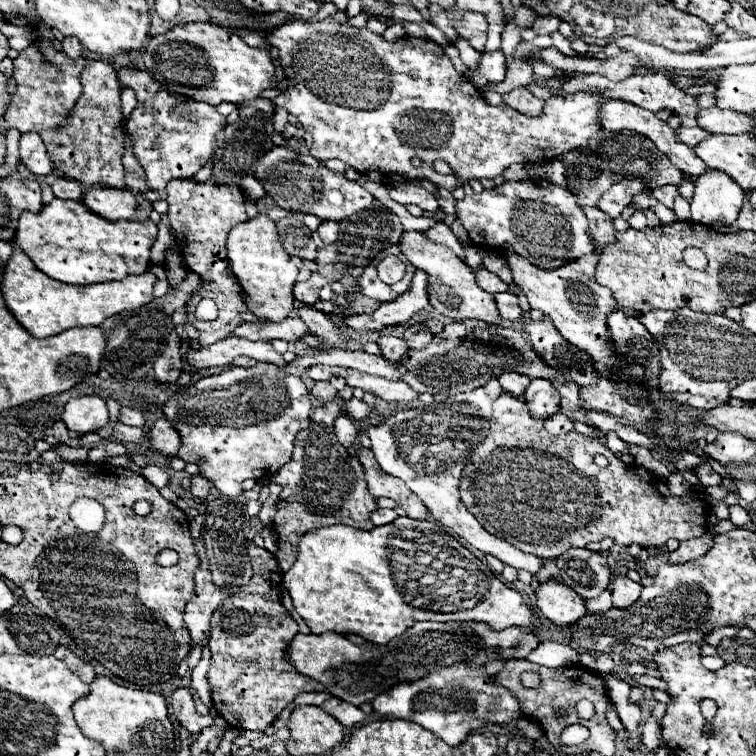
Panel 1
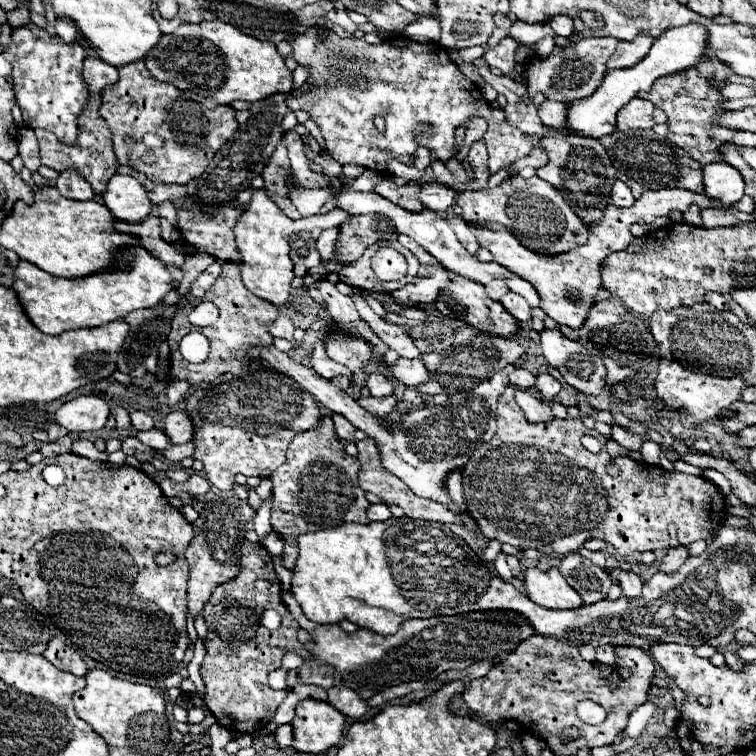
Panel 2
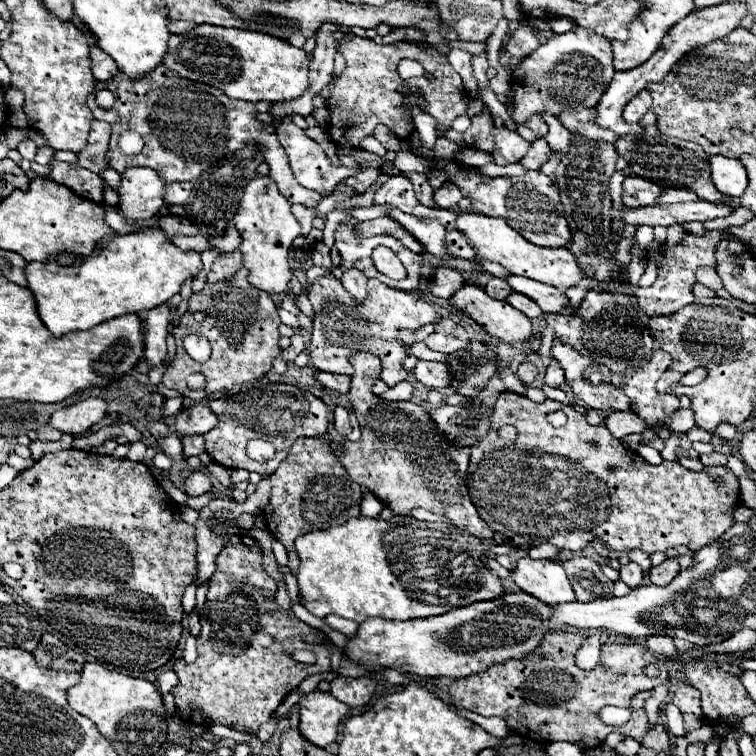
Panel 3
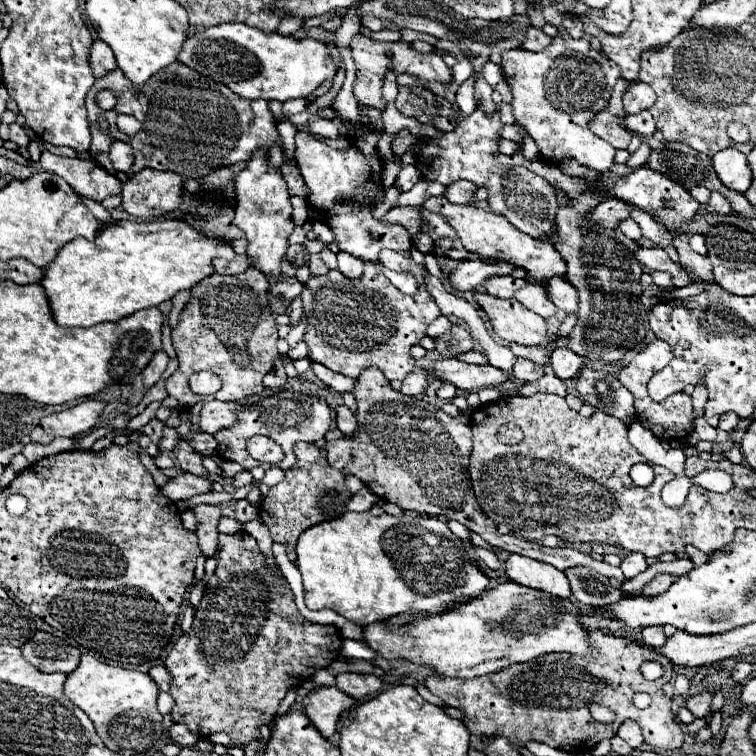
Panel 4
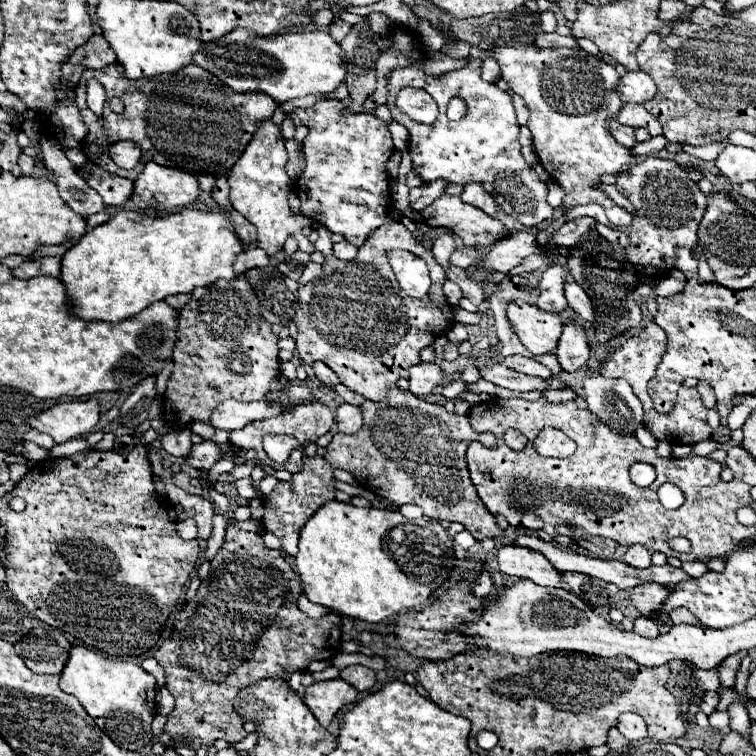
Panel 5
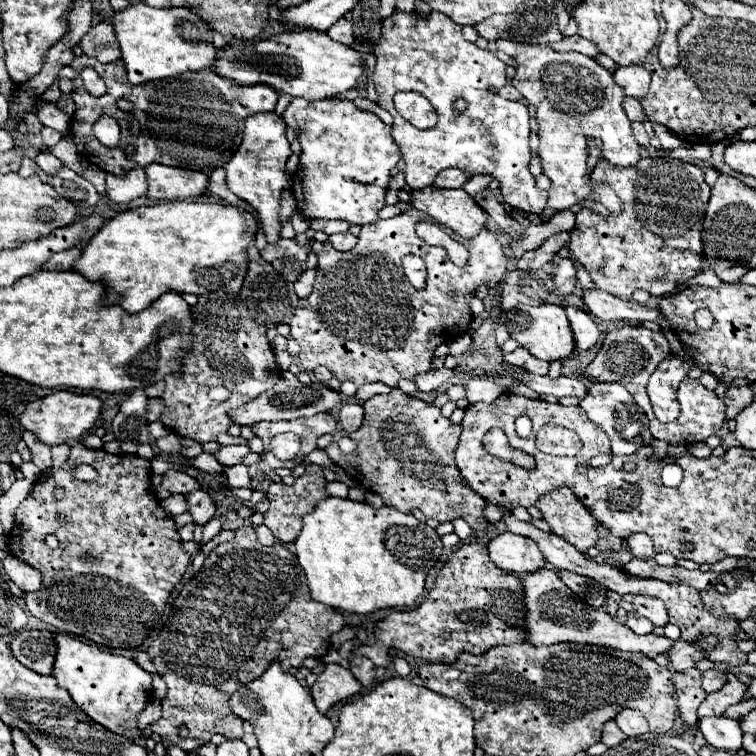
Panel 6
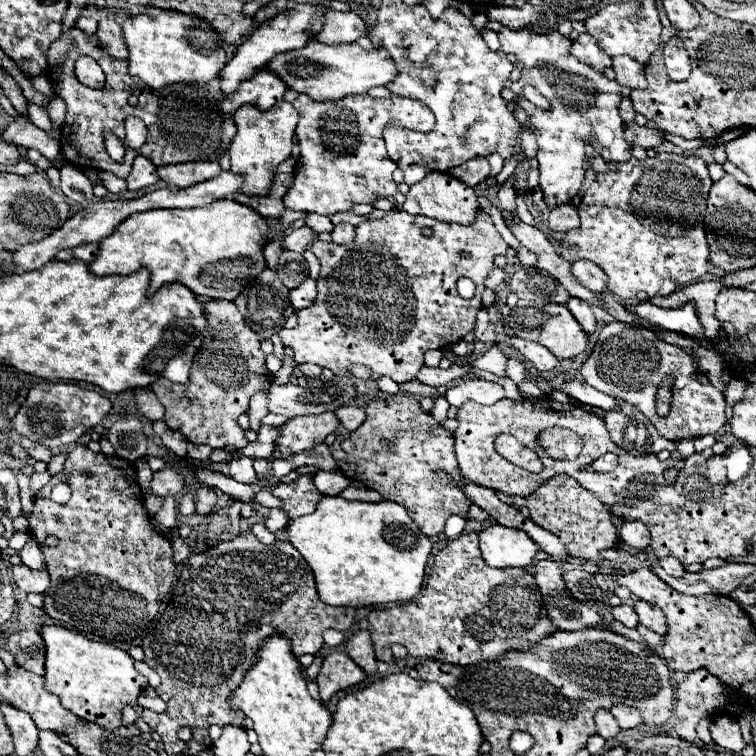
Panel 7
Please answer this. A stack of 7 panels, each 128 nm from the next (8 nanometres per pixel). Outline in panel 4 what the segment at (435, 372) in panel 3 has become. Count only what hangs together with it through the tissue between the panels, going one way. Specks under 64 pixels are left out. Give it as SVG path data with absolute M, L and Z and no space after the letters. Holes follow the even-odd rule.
M456 358L438 360L434 364L434 370L442 380L454 384L460 390L480 390L490 386L506 386L506 382L514 382L514 378L506 372L500 372L500 368L494 368L490 364L474 366Z

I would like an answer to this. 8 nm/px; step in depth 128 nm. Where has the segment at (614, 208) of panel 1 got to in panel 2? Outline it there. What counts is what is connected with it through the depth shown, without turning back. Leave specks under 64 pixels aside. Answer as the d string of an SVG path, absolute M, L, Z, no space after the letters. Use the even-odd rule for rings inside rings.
M620 180L614 182L612 192L610 192L610 198L612 198L612 204L616 204L616 206L620 206L620 208L632 206L632 202L634 202L630 188L628 188L624 182L620 182Z

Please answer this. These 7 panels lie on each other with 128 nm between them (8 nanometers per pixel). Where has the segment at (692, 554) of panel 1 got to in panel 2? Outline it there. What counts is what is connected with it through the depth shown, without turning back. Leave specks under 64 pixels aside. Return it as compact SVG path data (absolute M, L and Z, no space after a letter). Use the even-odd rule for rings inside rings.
M678 546L678 548L670 548L664 556L662 556L662 560L660 560L660 572L664 572L664 574L672 574L672 572L676 572L684 562L686 562L686 558L688 558L688 550L686 550L686 546Z

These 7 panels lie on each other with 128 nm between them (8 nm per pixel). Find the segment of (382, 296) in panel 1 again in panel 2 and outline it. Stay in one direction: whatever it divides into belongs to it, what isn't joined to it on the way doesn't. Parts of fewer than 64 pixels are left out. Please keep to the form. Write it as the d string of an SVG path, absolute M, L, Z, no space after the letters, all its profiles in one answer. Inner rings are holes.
M370 246L356 262L352 264L344 264L342 270L340 270L340 280L350 284L350 286L356 286L356 288L362 288L362 290L372 290L372 292L392 292L396 290L396 284L388 284L388 282L382 282L374 276L374 270L370 268L370 258L374 254L376 246Z

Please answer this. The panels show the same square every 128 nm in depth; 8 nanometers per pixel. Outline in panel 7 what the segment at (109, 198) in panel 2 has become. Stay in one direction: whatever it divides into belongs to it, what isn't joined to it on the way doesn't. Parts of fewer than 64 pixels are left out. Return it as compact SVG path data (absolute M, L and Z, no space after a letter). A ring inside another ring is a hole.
M198 160L198 162L182 162L172 166L158 166L158 176L178 188L186 188L198 182L206 182L222 172L222 166L216 160Z

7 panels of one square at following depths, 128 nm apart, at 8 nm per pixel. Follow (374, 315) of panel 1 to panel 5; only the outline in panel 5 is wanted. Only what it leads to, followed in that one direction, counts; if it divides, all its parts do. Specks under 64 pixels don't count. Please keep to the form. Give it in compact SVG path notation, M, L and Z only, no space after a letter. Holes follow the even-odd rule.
M514 232L506 236L504 240L498 240L492 250L484 254L482 268L484 270L496 270L508 274L514 266L518 266L526 256L536 252L538 242L532 232Z

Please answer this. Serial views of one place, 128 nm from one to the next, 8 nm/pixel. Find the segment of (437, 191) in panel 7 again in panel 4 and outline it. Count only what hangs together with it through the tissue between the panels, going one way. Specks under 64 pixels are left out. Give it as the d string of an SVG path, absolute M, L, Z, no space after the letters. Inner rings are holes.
M430 196L424 202L424 208L428 212L436 212L436 214L446 216L450 226L458 232L462 246L468 252L478 254L480 258L494 258L494 260L512 262L520 268L526 268L528 274L534 278L552 278L552 276L566 274L564 258L556 252L556 248L550 242L542 242L542 240L530 238L528 234L522 234L500 214L482 210L482 208L474 208L474 206L456 206L452 202L448 202L444 196Z

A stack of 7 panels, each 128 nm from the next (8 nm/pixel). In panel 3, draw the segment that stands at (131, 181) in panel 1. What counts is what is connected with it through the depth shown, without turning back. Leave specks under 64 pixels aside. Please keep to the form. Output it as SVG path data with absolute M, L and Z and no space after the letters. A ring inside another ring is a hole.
M190 182L168 184L168 190L166 190L164 200L166 200L168 204L186 204L190 190L192 190L192 184L190 184Z

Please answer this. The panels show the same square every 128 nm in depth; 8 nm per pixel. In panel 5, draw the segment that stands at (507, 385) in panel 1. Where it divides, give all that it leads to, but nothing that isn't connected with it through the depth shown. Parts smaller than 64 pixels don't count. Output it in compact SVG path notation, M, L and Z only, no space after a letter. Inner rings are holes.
M506 356L502 360L504 366L516 370L516 372L522 372L522 374L528 374L528 376L540 376L540 378L550 378L550 370L540 364L538 360L534 358L528 358L528 356Z

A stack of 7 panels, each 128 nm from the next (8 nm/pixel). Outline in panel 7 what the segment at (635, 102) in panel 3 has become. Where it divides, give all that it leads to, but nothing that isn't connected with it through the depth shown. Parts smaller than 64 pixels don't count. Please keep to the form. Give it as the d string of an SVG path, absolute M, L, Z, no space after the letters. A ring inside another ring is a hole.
M616 56L614 64L612 64L614 72L616 72L616 80L622 86L628 88L646 88L646 78L644 78L644 66L636 60L632 60L630 56Z

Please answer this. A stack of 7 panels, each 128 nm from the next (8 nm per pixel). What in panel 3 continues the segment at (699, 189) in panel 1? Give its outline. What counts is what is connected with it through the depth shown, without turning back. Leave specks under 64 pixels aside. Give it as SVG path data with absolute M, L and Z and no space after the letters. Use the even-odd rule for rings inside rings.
M712 156L710 170L712 170L712 180L720 192L724 192L726 196L742 196L748 178L746 178L746 168L738 158Z

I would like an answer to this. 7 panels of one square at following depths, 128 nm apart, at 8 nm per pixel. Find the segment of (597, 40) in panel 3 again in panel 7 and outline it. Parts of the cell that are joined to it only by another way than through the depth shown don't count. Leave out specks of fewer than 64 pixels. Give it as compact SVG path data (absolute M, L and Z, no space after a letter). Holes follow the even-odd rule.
M502 28L500 30L500 44L502 44L502 52L506 54L514 54L516 60L522 64L522 76L520 80L512 82L510 90L518 96L516 106L526 110L528 114L528 128L534 134L536 142L538 142L538 170L540 170L540 188L544 192L544 202L554 208L558 204L570 202L578 192L580 186L584 182L584 150L592 144L592 136L596 138L598 146L608 154L610 160L616 162L626 162L630 160L630 144L624 140L624 122L618 114L618 104L622 100L620 94L620 84L614 80L608 80L602 72L592 70L590 66L578 62L570 52L568 46L572 46L572 40L560 32L548 32L548 34L536 34L536 32L528 32L528 30L510 30L510 28ZM530 84L534 86L546 100L548 100L548 108L542 110L538 106L534 106L532 102L528 102L522 96L522 88Z

